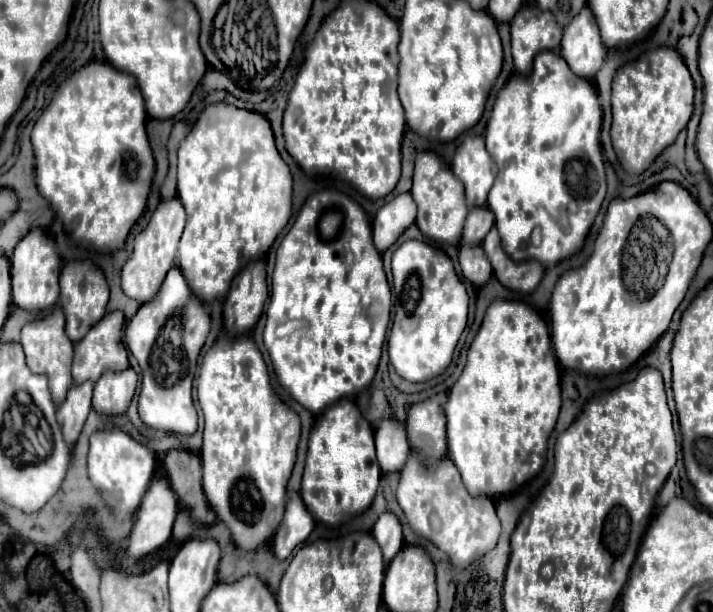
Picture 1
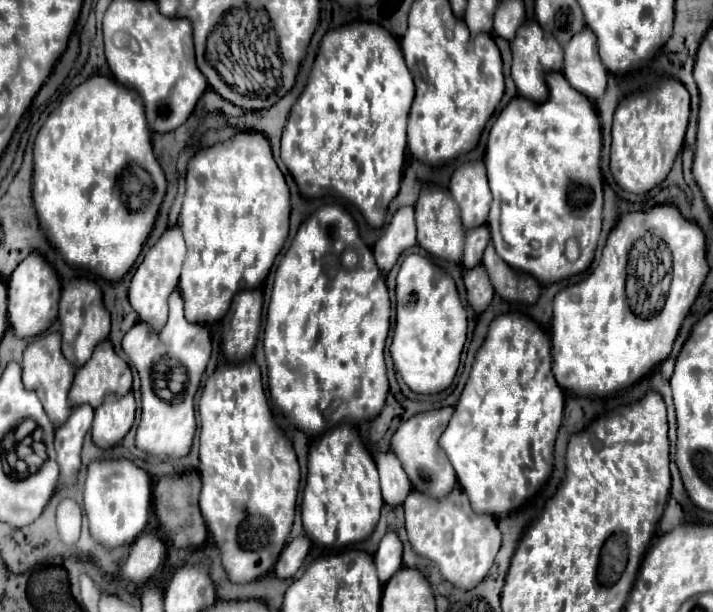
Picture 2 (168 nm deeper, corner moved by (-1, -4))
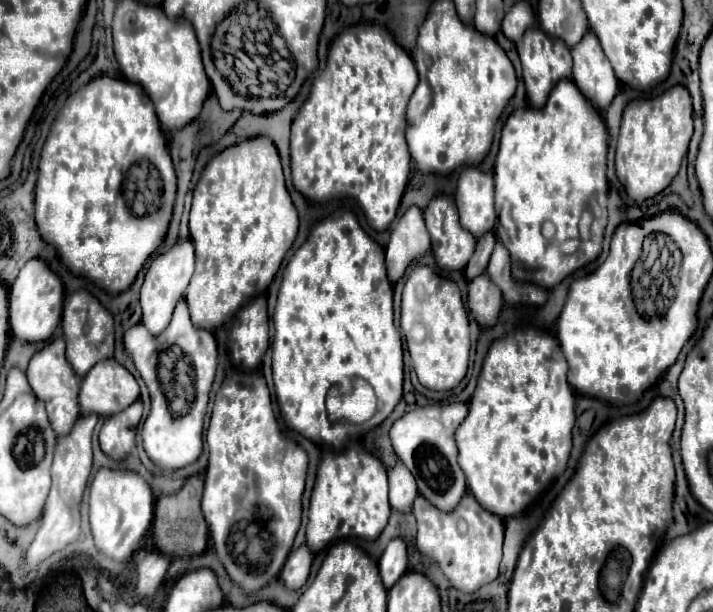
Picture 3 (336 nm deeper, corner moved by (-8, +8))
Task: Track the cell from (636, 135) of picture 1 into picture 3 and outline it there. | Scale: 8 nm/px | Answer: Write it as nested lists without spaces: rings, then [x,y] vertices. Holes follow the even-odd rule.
[[[676,84],[658,98],[644,102],[632,100],[624,108],[616,146],[616,176],[628,196],[636,202],[662,192],[678,174],[680,162],[688,152],[692,138],[692,98],[686,86]]]

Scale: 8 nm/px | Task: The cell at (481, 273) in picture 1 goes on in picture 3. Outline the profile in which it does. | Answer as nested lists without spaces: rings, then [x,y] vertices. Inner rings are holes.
[[[480,274],[470,280],[468,286],[468,306],[480,326],[494,326],[500,306],[502,306],[502,292],[490,280],[488,274]]]

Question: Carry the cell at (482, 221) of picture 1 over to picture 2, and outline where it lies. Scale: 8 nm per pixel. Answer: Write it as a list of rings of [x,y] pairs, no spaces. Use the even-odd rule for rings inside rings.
[[[479,226],[479,228],[473,228],[473,230],[467,232],[465,254],[463,254],[463,262],[461,262],[465,270],[475,268],[477,264],[481,264],[483,250],[489,244],[489,240],[491,240],[491,234],[489,234],[487,226]]]

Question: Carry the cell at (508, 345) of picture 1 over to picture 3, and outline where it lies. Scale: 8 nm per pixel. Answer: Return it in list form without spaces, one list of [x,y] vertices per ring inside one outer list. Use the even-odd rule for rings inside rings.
[[[516,328],[514,332],[494,340],[484,358],[478,386],[468,402],[468,416],[456,428],[456,446],[460,450],[458,462],[466,474],[468,490],[500,518],[520,514],[550,480],[566,470],[572,450],[574,426],[574,394],[566,382],[568,364],[560,352],[560,344],[544,330]]]

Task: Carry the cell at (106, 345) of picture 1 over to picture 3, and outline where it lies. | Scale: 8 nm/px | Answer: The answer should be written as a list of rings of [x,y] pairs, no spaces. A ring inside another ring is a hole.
[[[104,358],[100,362],[94,364],[94,368],[82,378],[80,382],[80,410],[82,414],[88,412],[96,412],[98,416],[112,416],[112,412],[120,412],[124,410],[128,404],[132,404],[132,400],[136,400],[140,396],[138,390],[138,382],[136,378],[122,366],[118,364],[114,358]]]

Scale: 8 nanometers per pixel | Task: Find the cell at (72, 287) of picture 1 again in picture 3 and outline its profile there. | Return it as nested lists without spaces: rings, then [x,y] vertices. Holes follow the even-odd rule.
[[[76,290],[66,296],[62,330],[66,340],[66,358],[78,376],[84,376],[84,372],[88,372],[96,360],[110,358],[114,354],[114,318],[100,304],[100,300],[86,290]]]

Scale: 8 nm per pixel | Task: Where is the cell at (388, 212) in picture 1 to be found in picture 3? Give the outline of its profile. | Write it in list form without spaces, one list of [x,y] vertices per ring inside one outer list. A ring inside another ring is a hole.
[[[410,206],[394,226],[386,246],[388,278],[396,282],[404,274],[406,266],[414,260],[420,260],[428,248],[430,240],[424,228],[422,210],[418,206]]]

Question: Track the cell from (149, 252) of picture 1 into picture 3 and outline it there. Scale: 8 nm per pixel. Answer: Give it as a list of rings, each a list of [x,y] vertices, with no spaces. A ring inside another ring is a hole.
[[[190,238],[178,240],[170,250],[166,250],[164,254],[160,254],[152,260],[152,264],[144,276],[142,290],[140,290],[140,304],[142,304],[142,324],[154,336],[164,332],[166,326],[170,324],[174,306],[180,298],[184,298],[192,272],[194,272],[194,244]]]

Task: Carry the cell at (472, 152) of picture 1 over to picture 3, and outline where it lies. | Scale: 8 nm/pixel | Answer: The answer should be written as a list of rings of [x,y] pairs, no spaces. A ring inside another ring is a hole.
[[[466,166],[458,178],[456,206],[460,212],[460,224],[476,238],[492,230],[496,224],[494,176],[476,166]]]

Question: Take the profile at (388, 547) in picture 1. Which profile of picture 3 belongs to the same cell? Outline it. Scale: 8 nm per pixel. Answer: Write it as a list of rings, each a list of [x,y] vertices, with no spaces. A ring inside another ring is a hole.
[[[394,538],[388,542],[384,554],[378,560],[378,568],[386,588],[392,588],[392,584],[396,584],[396,580],[408,570],[406,544],[402,538]]]

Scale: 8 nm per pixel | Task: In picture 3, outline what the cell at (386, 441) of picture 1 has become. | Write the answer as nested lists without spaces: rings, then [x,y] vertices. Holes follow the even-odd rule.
[[[398,460],[388,470],[388,482],[390,482],[390,506],[398,512],[408,512],[412,508],[414,498],[418,496],[412,472]]]

